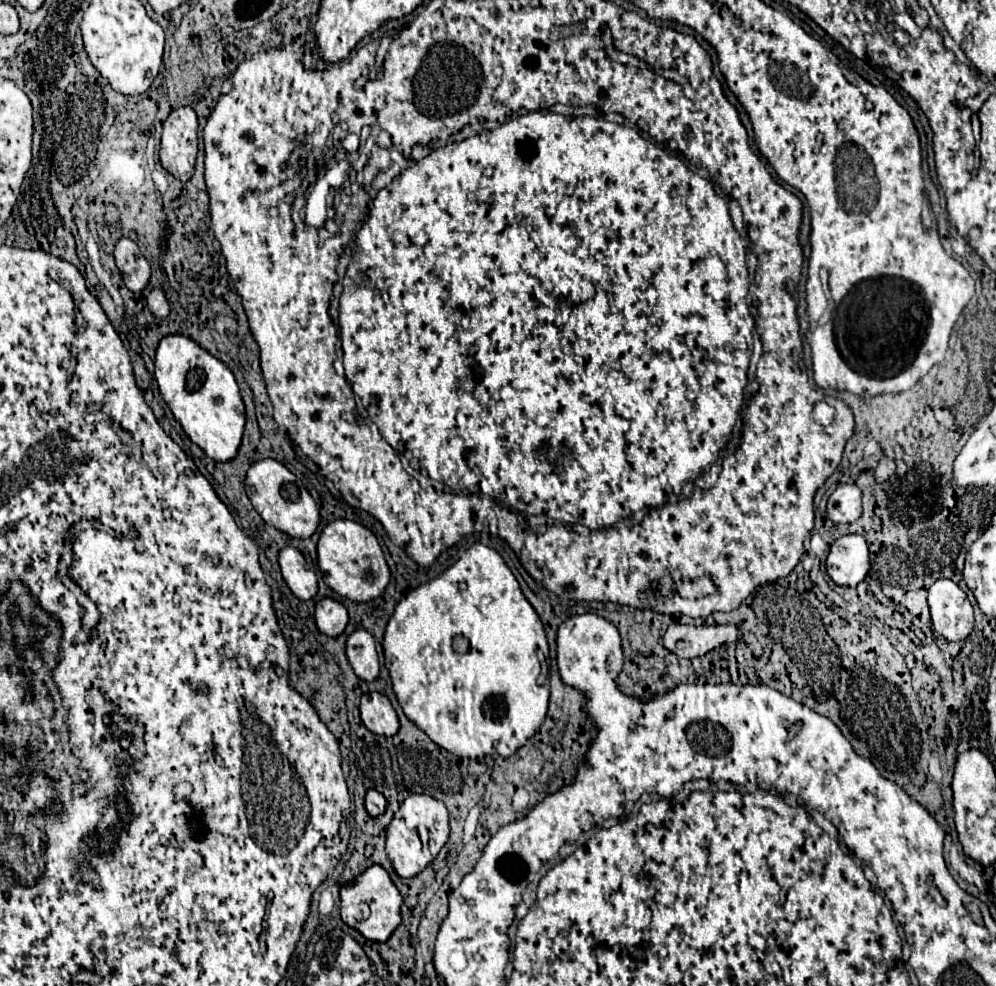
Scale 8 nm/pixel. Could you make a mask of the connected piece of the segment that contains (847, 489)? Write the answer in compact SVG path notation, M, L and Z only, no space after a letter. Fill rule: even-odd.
M841 484L829 496L827 514L835 524L849 524L861 516L861 490L853 484Z

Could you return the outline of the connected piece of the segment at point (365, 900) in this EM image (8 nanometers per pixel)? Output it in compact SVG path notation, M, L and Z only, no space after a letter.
M373 864L365 872L361 872L353 882L341 888L341 920L351 928L359 930L367 940L385 942L401 922L401 902L403 898L385 868Z

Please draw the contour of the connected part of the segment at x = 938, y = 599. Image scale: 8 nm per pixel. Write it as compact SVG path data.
M941 578L929 588L929 608L935 630L951 640L965 640L973 630L973 608L967 594L951 580Z

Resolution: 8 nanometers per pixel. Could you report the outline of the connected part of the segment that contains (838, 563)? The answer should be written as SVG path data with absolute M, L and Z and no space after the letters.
M845 534L833 542L827 556L827 572L835 584L857 586L869 568L869 548L863 536Z

